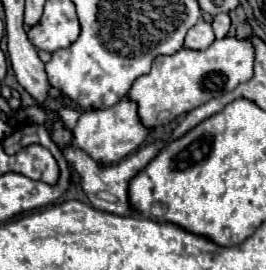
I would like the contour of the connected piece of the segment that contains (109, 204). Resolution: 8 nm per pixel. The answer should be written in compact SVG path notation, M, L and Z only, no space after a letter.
M44 108L44 110L46 110L46 114L48 114L50 122L52 122L52 124L48 126L48 132L50 132L52 140L58 144L58 148L62 150L64 158L68 160L68 164L70 164L70 166L74 168L74 172L80 176L82 188L84 188L84 192L86 192L90 204L92 204L94 208L104 210L104 212L110 212L110 214L122 214L122 216L132 214L132 210L130 210L130 206L128 206L128 182L130 182L130 178L132 178L136 172L140 172L140 170L158 154L158 150L162 148L162 142L144 146L144 148L140 148L138 152L126 156L126 158L124 158L122 162L118 162L118 164L100 166L100 164L94 162L90 156L86 156L86 152L82 152L80 148L74 148L74 144L72 144L72 138L74 138L74 136L72 136L72 130L68 130L68 128L64 126L64 120L60 118L60 114L54 112L54 110L50 110L50 108Z

